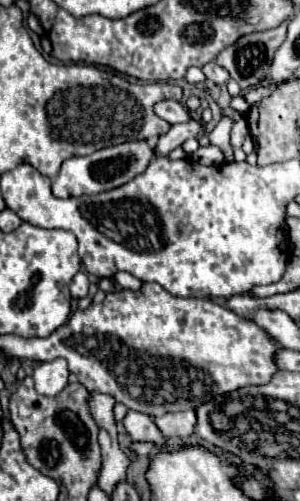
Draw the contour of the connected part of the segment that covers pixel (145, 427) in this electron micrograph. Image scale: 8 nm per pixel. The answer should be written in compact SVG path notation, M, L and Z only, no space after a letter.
M128 410L124 420L122 420L126 432L130 434L130 438L134 440L152 440L156 444L156 448L164 448L166 440L162 436L162 432L158 432L158 426L154 424L154 420L142 412L134 412Z

